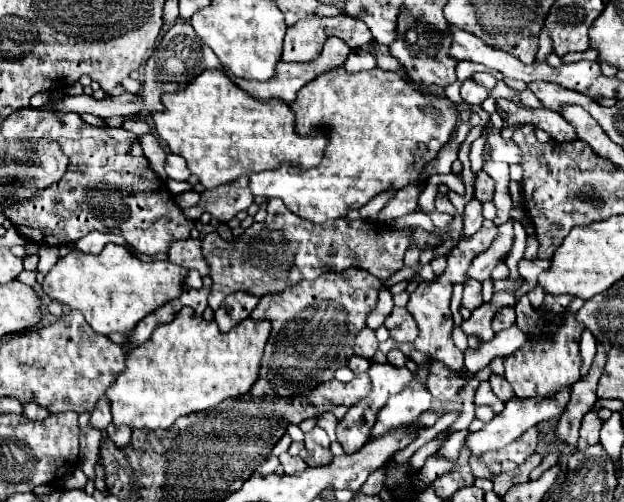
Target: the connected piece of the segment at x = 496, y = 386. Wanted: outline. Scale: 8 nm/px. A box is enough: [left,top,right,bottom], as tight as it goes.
[489,375,513,401]

